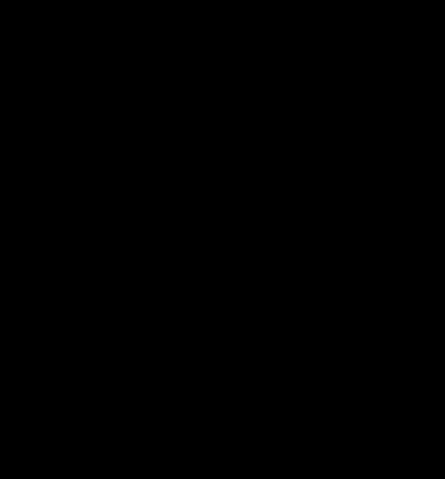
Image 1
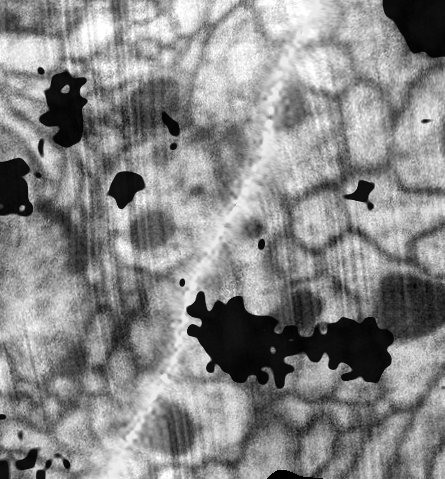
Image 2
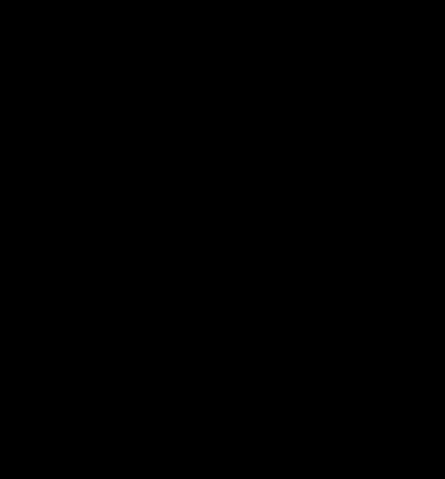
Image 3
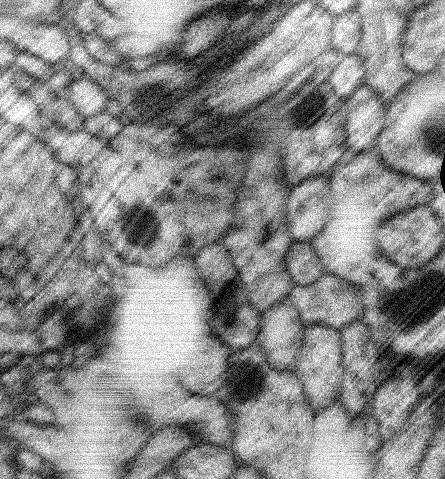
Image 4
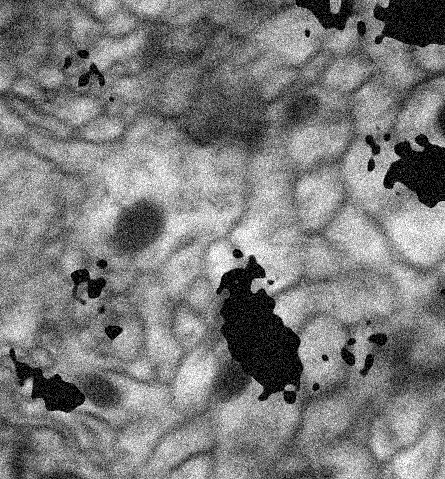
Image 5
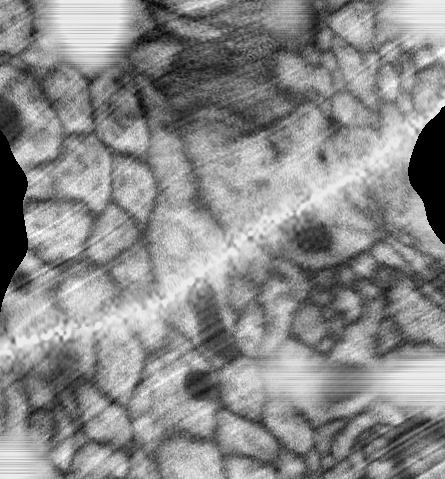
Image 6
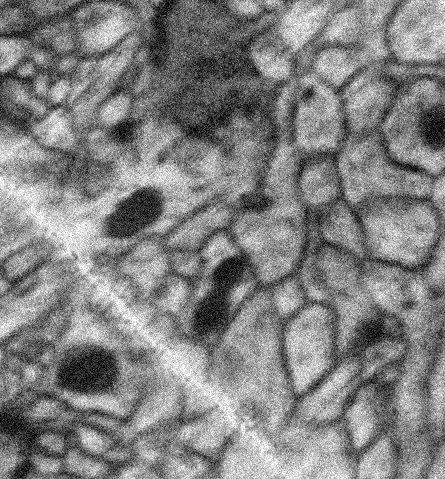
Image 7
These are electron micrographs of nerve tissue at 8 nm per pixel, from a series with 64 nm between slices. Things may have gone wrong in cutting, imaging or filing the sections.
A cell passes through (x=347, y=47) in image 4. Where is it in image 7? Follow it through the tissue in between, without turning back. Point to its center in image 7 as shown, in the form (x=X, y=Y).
(x=346, y=29)

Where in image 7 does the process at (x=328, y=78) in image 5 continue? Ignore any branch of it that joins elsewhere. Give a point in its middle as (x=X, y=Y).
(x=339, y=64)

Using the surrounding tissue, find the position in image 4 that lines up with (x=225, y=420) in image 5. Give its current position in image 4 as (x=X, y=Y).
(x=243, y=420)

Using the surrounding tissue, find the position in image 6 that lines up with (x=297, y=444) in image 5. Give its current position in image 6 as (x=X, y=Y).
(x=135, y=455)

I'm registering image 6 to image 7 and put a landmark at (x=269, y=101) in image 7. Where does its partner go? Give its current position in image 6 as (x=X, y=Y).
(x=162, y=91)

